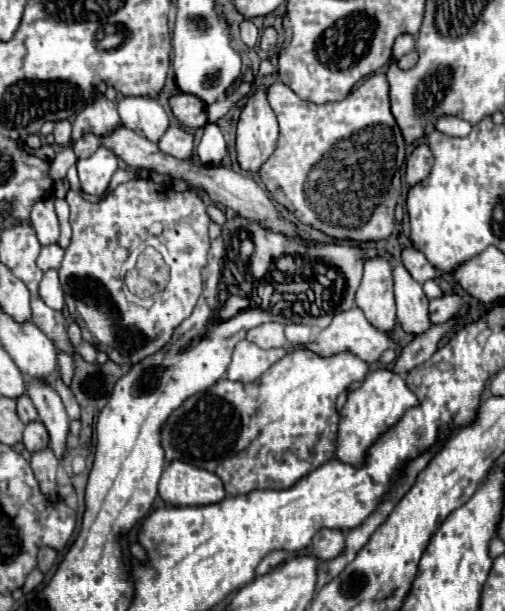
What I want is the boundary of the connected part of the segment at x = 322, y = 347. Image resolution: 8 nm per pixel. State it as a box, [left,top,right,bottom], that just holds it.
[304,306,396,364]

